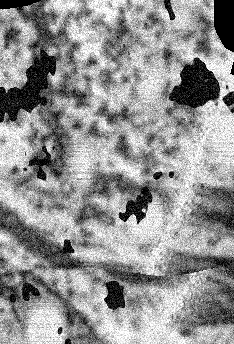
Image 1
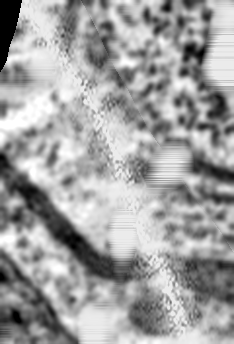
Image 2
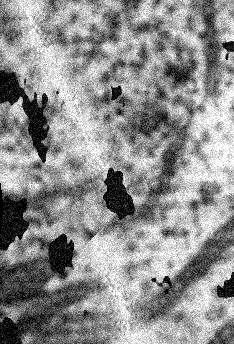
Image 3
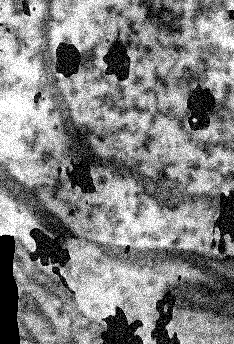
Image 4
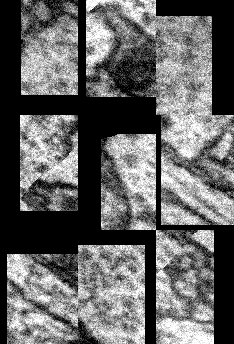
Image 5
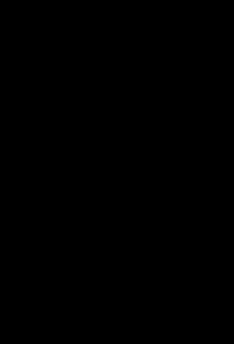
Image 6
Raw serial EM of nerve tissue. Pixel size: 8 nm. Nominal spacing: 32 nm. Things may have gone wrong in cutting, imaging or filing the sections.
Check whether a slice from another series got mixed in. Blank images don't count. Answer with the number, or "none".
5

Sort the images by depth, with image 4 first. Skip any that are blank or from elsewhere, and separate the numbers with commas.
4, 3, 2, 1

